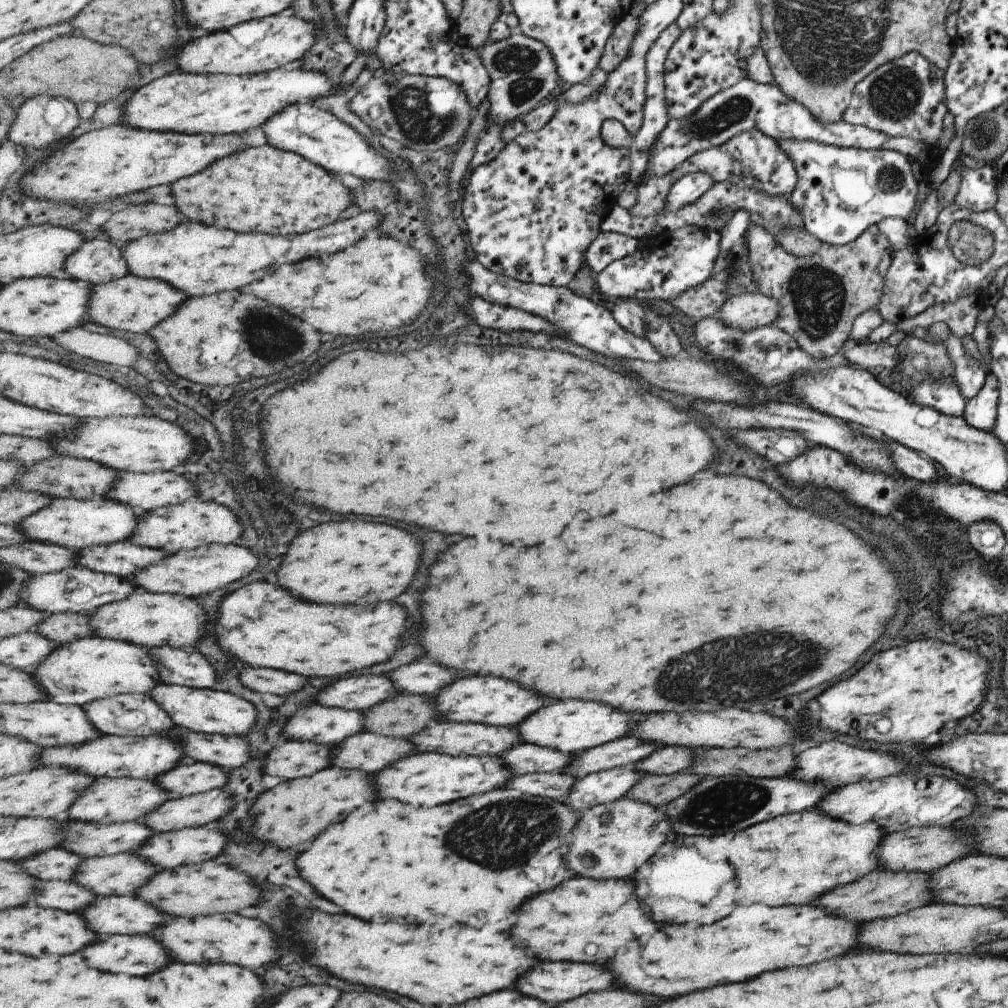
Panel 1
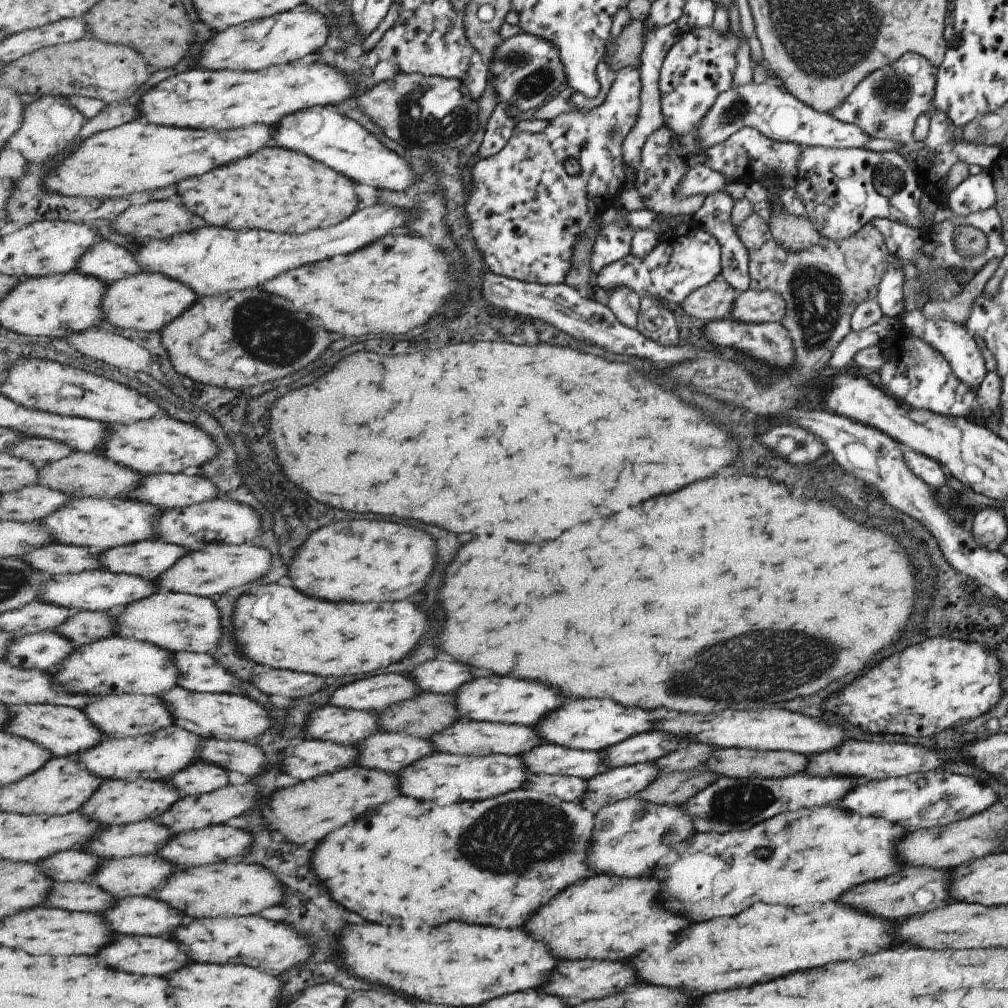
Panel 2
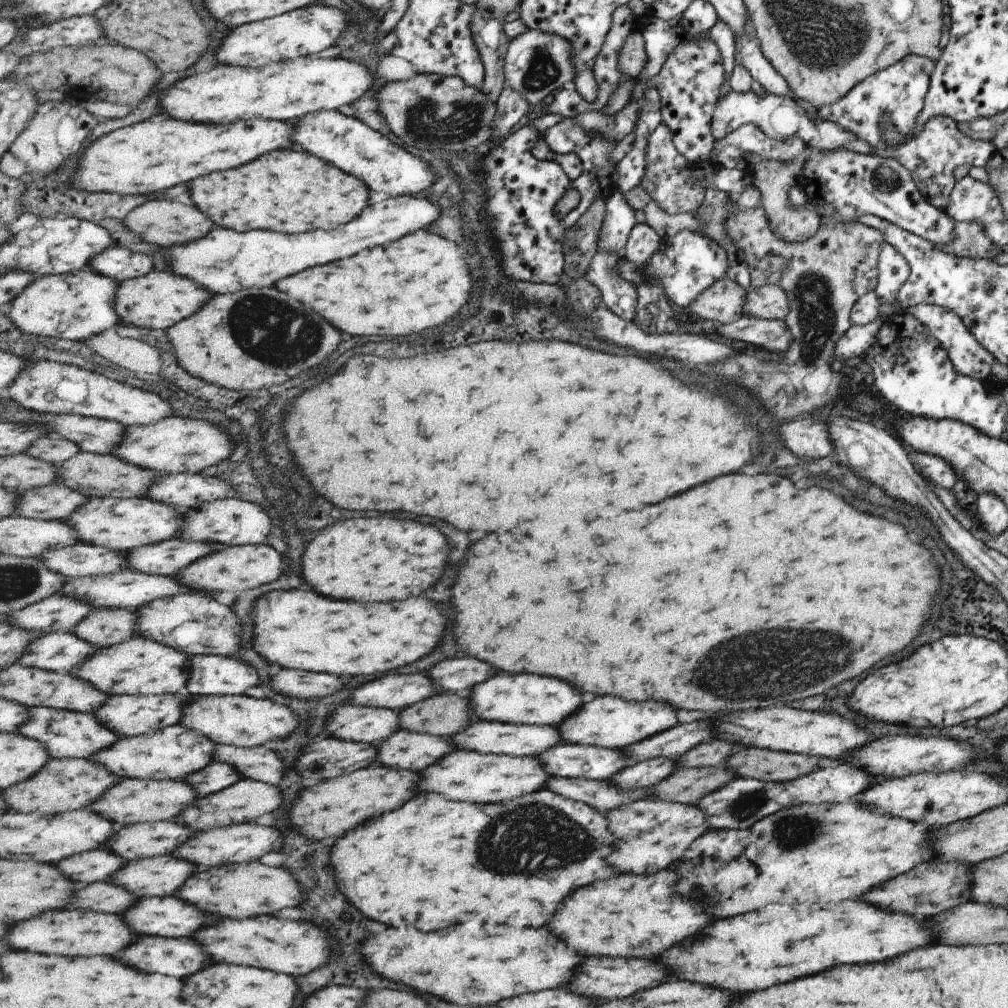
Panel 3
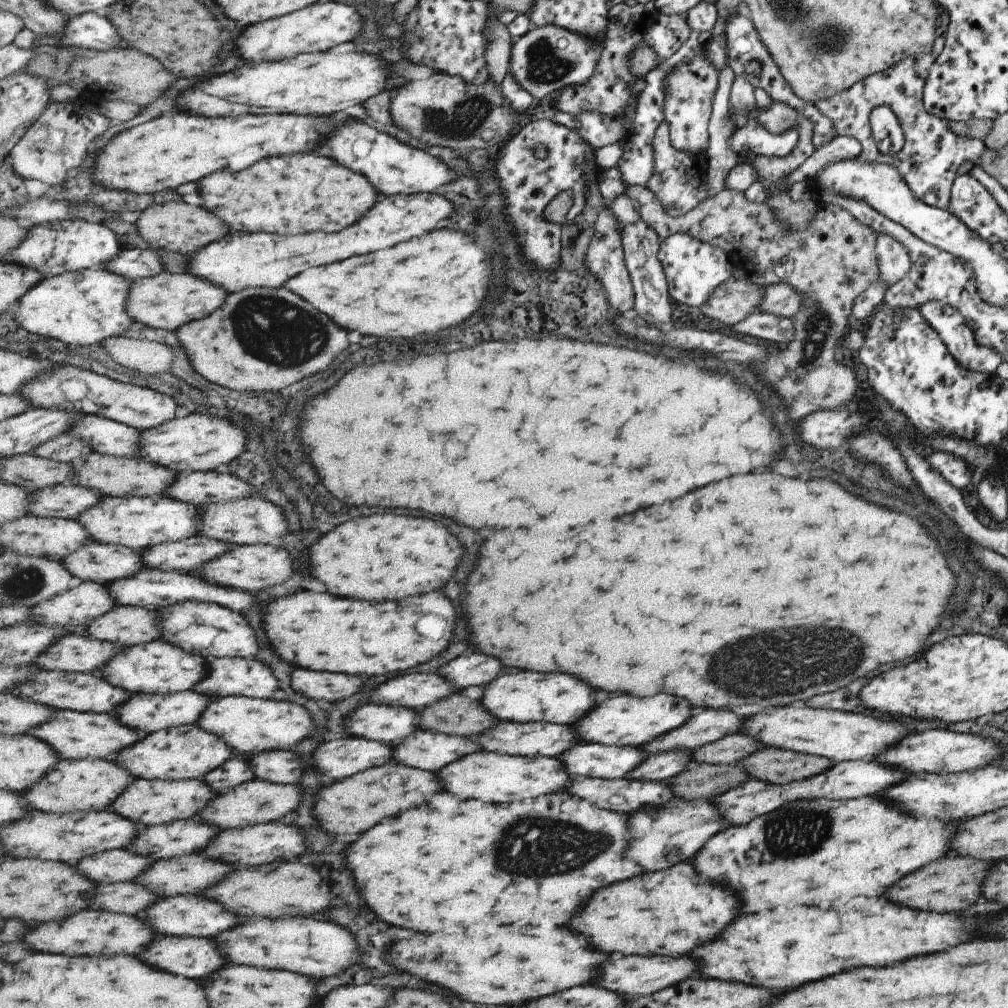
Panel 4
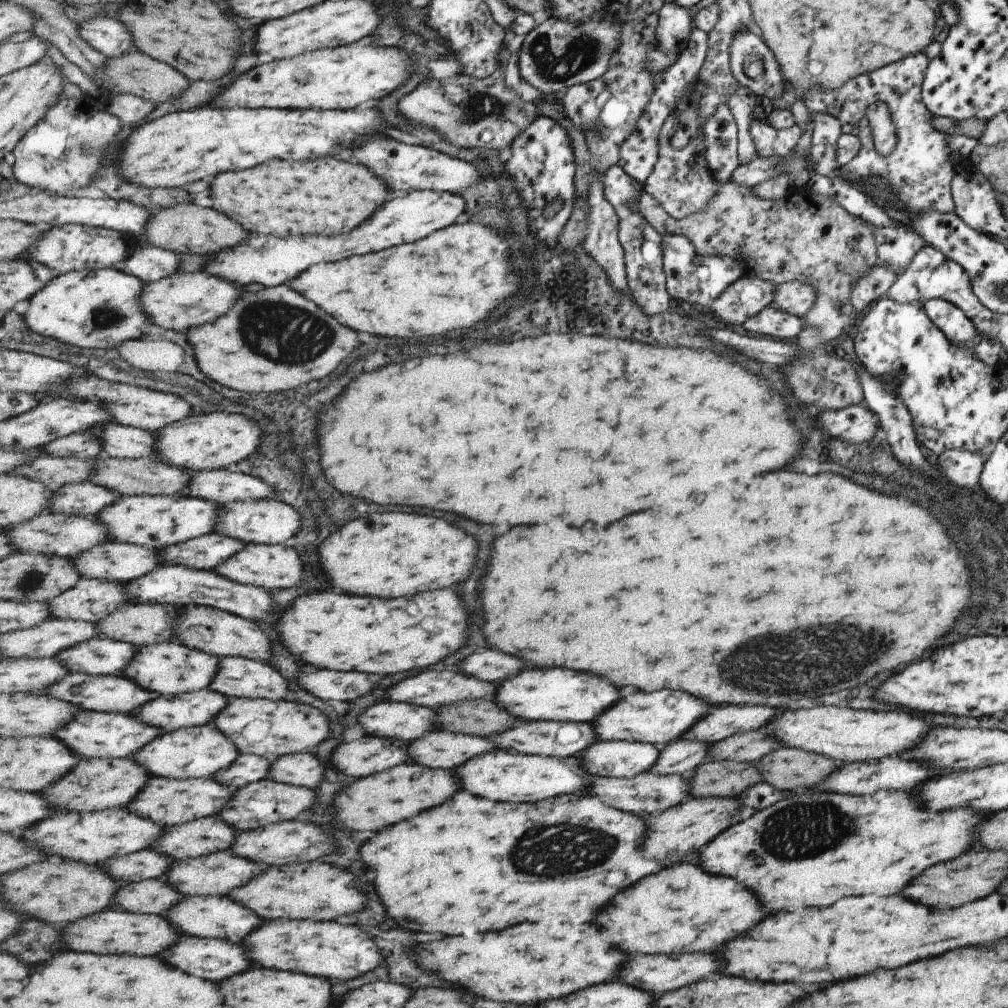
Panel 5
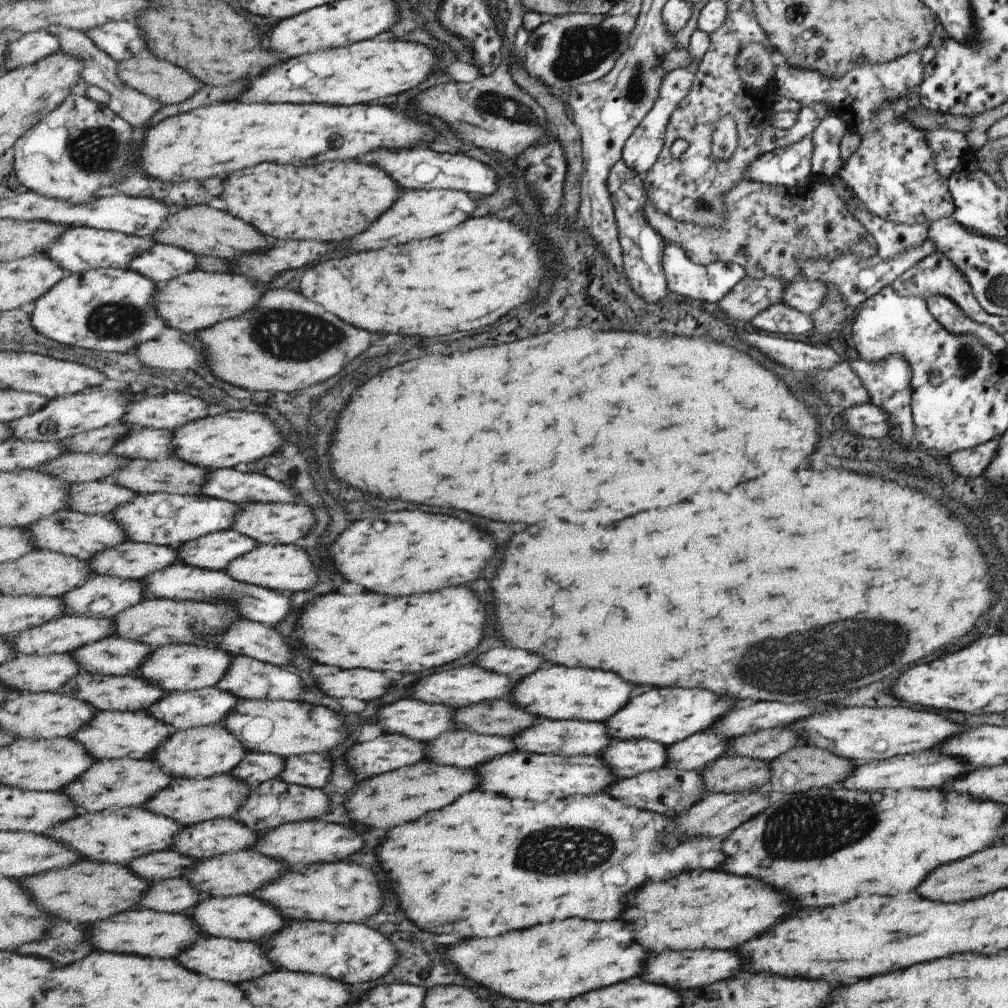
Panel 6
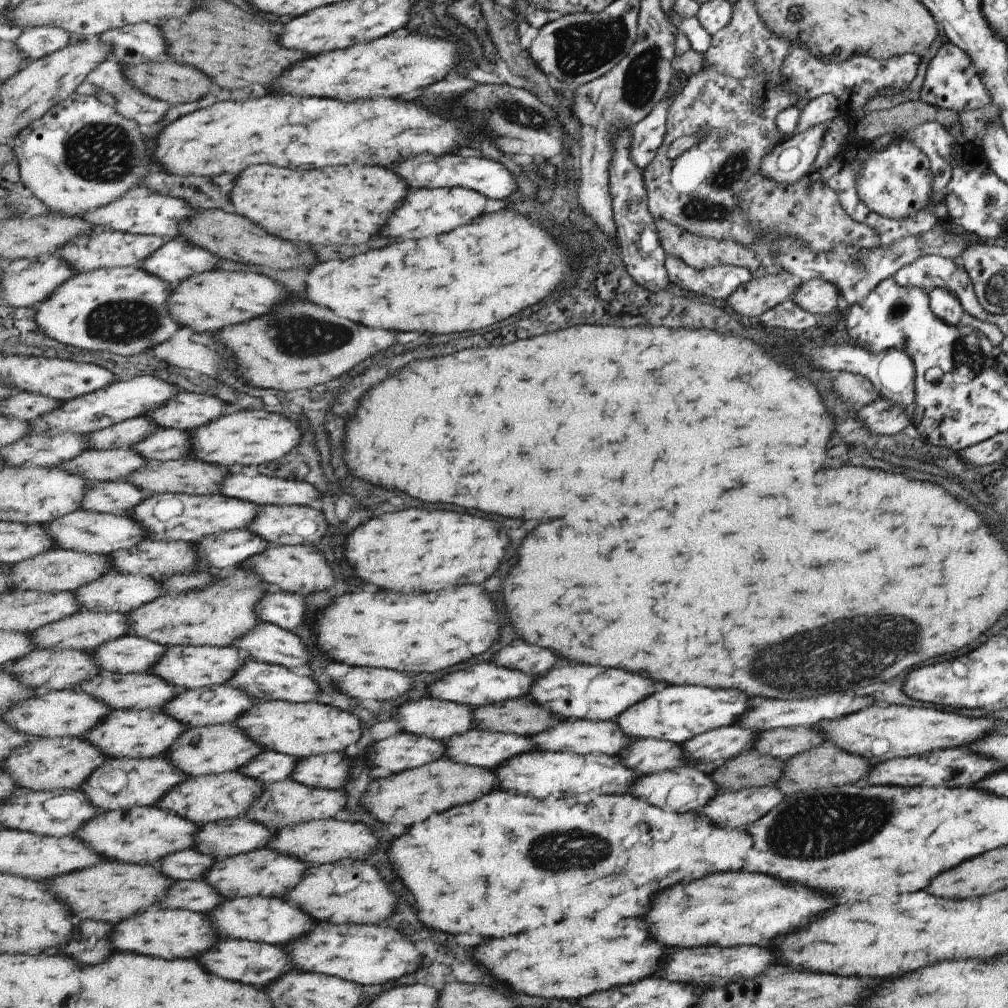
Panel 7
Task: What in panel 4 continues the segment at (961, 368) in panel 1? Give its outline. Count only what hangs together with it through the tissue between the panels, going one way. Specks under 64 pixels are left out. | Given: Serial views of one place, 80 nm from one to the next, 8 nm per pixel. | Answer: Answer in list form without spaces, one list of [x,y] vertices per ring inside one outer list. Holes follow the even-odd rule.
[[[927,301],[925,304],[919,305],[917,310],[923,320],[926,320],[927,324],[939,335],[955,362],[966,371],[989,375],[993,374],[995,368],[1002,362],[1001,357],[994,350],[977,344],[974,332],[971,332],[971,329],[964,323],[961,314],[954,308],[943,306],[935,301]]]

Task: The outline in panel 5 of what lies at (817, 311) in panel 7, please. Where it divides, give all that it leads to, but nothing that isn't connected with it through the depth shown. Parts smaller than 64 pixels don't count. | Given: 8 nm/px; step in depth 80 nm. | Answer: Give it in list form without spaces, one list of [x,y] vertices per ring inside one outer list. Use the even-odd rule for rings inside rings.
[[[797,281],[781,282],[774,285],[769,306],[781,312],[802,317],[806,310],[809,310],[814,298],[814,289],[806,284]]]

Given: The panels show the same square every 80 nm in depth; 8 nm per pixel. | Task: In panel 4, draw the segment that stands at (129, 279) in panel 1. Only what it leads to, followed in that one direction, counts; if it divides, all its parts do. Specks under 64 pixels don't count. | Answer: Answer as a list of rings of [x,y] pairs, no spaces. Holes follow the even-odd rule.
[[[166,269],[159,275],[132,281],[126,307],[130,317],[147,327],[176,331],[192,320],[202,319],[222,307],[228,297],[226,289],[191,272],[173,273]]]

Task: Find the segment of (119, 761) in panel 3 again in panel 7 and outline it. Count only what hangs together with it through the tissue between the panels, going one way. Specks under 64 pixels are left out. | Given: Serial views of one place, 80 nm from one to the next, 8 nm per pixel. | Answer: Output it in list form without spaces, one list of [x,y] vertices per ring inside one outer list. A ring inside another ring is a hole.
[[[225,723],[187,729],[174,742],[170,751],[161,757],[167,758],[176,769],[189,777],[200,777],[239,771],[241,767],[245,767],[251,760],[257,758],[261,752],[263,752],[262,746],[251,741],[245,730],[235,726],[234,723]]]

